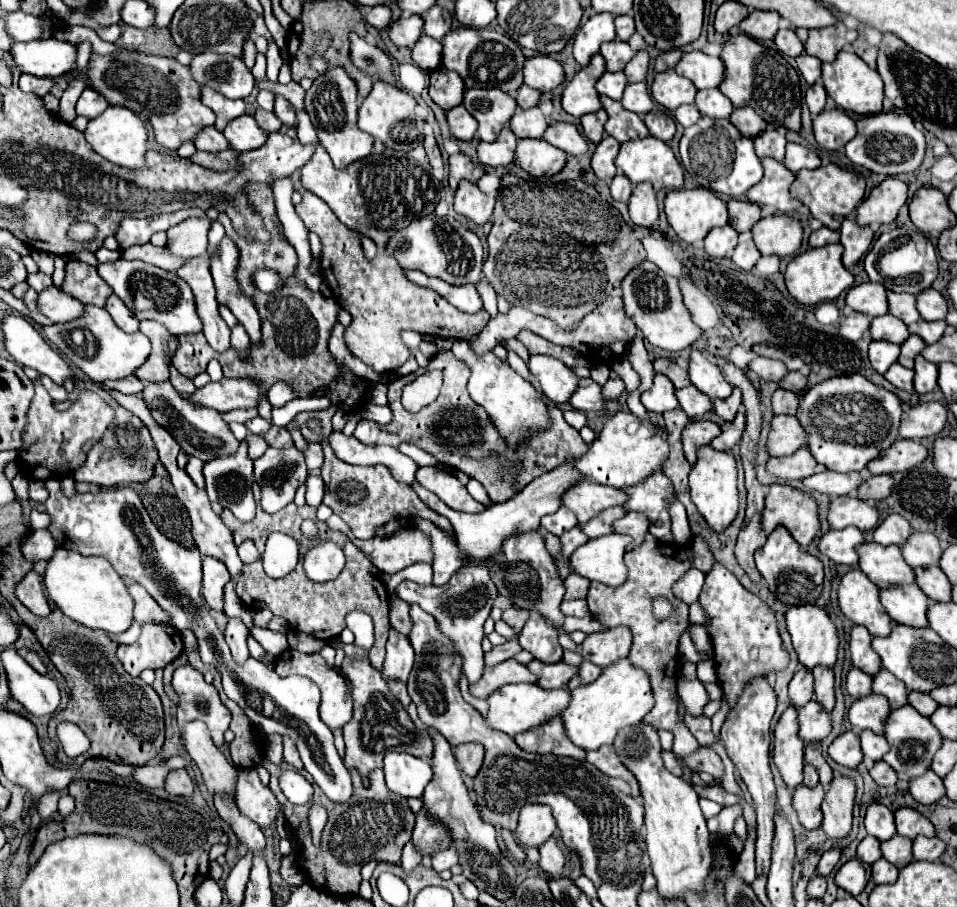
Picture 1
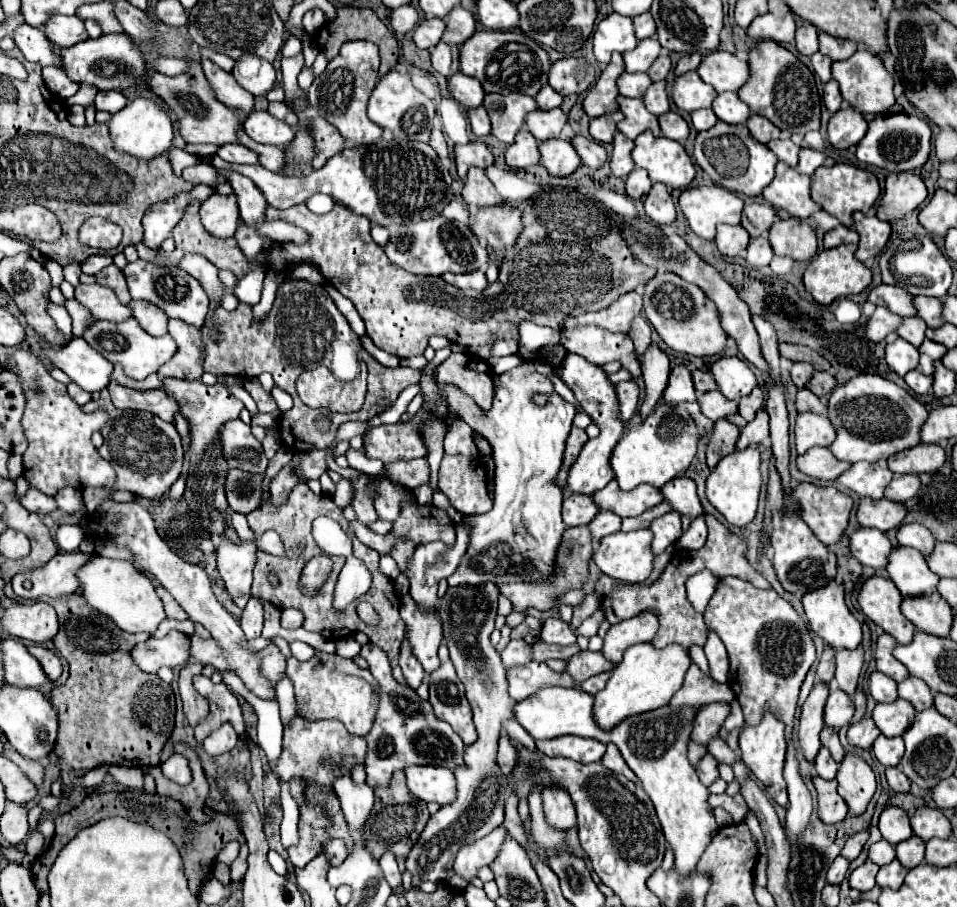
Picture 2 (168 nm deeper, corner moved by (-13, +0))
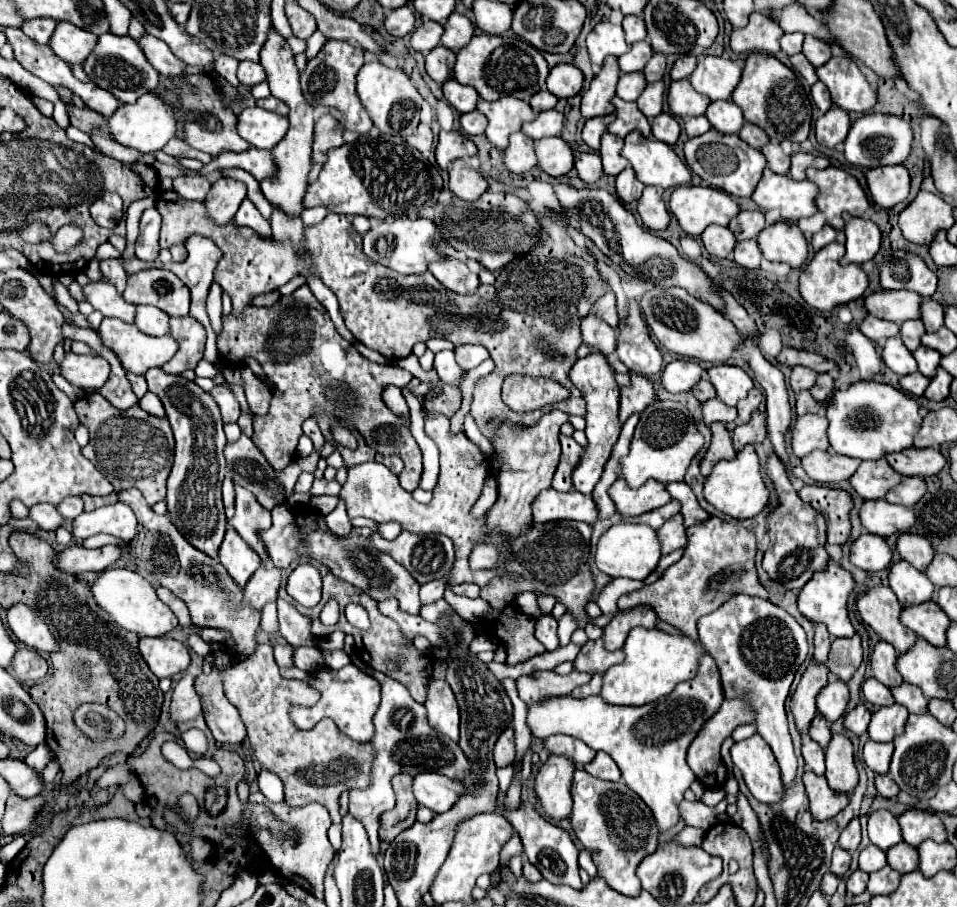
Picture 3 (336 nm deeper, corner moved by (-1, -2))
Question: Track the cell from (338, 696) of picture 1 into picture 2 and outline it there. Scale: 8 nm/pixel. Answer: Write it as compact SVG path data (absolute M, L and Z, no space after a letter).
M315 652L307 662L297 658L287 660L287 676L293 680L295 698L303 704L303 718L307 720L339 720L355 736L365 736L373 724L375 708L379 704L379 685L368 669L355 666L337 654Z

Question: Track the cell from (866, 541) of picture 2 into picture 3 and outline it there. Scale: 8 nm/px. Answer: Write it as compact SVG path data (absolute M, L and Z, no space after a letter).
M863 532L851 546L851 562L867 572L885 570L893 560L893 550L881 536Z

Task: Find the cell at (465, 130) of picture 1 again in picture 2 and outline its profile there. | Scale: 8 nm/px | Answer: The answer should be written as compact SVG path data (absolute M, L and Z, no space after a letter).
M483 106L469 108L467 116L469 116L469 122L471 122L471 130L473 130L473 134L477 138L487 136L491 132L491 122L489 122L489 116L487 116L487 112L485 112Z

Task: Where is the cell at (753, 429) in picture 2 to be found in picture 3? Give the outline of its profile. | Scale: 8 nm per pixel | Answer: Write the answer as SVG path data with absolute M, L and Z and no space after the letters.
M753 412L751 422L741 424L733 430L733 446L737 452L747 444L757 444L763 442L765 438L767 438L767 426L765 426L765 418L759 412Z

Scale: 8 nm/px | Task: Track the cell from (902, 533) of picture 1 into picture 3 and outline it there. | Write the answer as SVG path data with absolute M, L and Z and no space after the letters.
M901 534L897 540L897 550L901 554L903 560L907 560L909 564L913 564L919 572L925 572L929 562L935 556L933 546L929 544L929 540L925 540L925 536L919 534Z

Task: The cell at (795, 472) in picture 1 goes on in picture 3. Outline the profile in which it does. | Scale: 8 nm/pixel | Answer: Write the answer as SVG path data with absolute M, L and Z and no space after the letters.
M815 450L807 454L805 458L801 458L801 464L811 480L821 482L821 484L833 484L833 482L849 480L849 476L853 476L861 460Z

